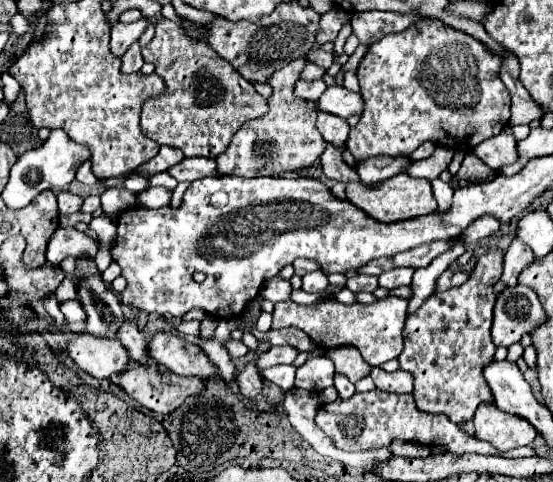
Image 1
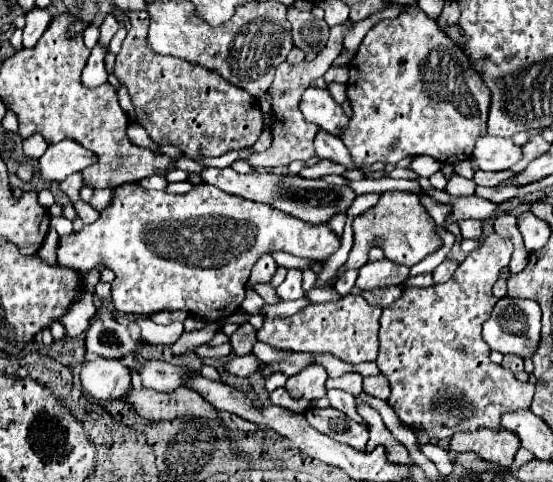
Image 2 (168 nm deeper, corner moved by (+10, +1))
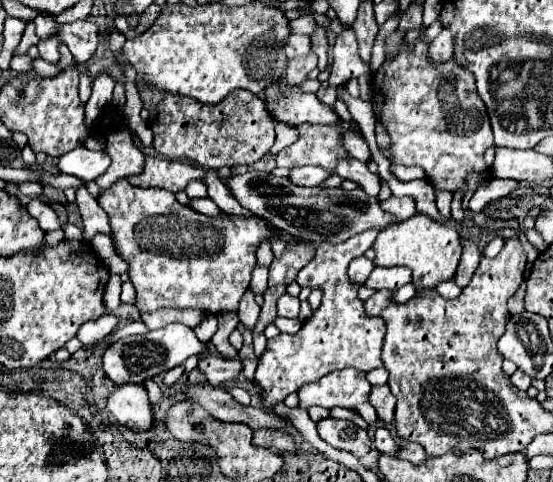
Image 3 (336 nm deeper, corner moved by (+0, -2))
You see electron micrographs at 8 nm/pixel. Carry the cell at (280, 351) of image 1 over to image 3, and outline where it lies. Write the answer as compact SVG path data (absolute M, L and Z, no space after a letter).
M204 356L198 368L206 374L206 380L212 386L220 386L222 382L234 380L242 372L242 362L238 358L230 360L230 358L220 358L220 356Z

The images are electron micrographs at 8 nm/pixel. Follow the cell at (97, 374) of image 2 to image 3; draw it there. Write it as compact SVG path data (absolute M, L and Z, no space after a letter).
M114 384L114 390L110 392L106 406L122 426L128 426L132 430L148 430L154 422L144 386Z

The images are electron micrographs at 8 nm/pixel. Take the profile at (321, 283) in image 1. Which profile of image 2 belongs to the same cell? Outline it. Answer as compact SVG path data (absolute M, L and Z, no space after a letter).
M290 269L284 283L276 289L276 295L280 301L290 301L290 299L302 299L304 291L302 291L302 271Z

